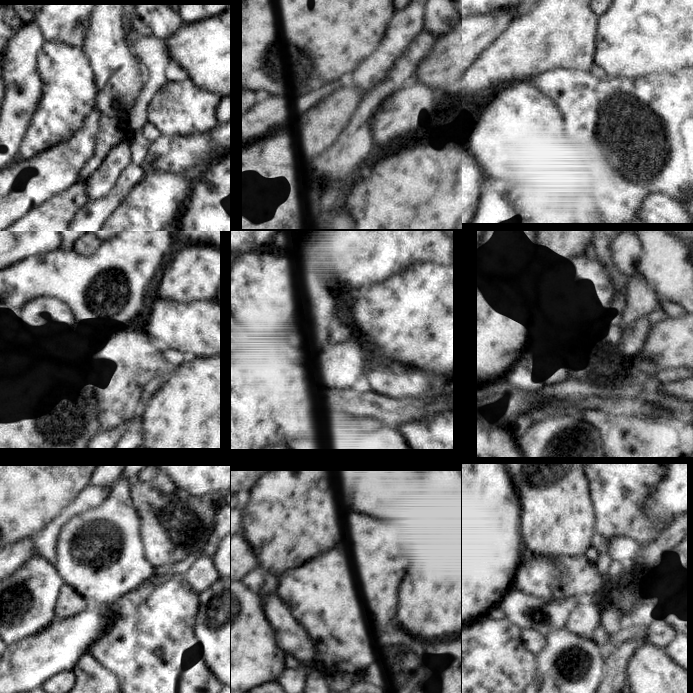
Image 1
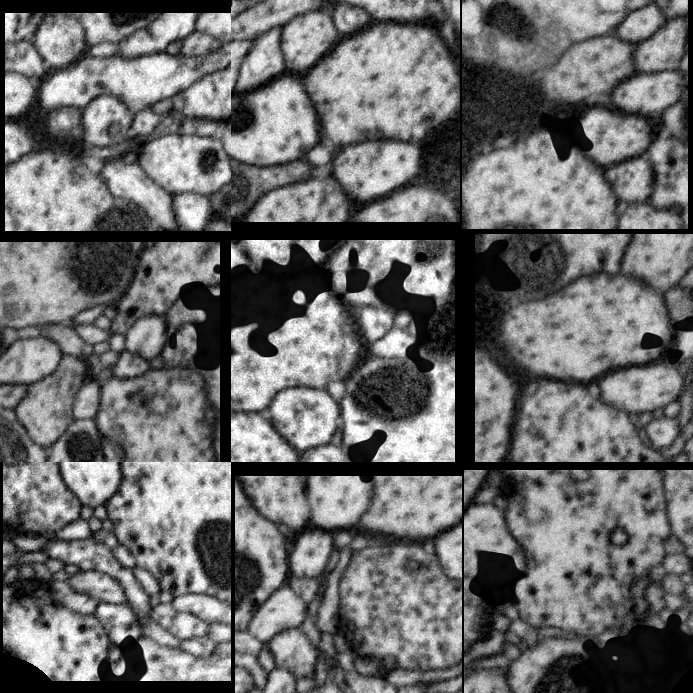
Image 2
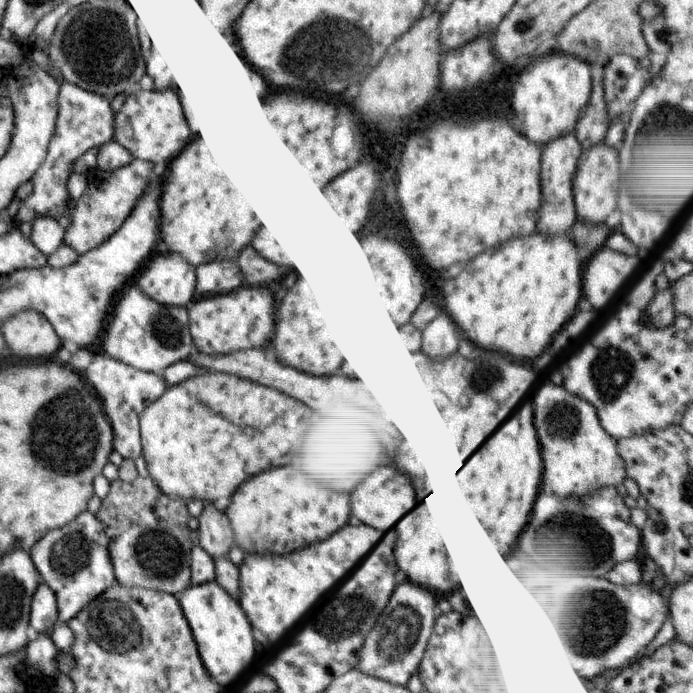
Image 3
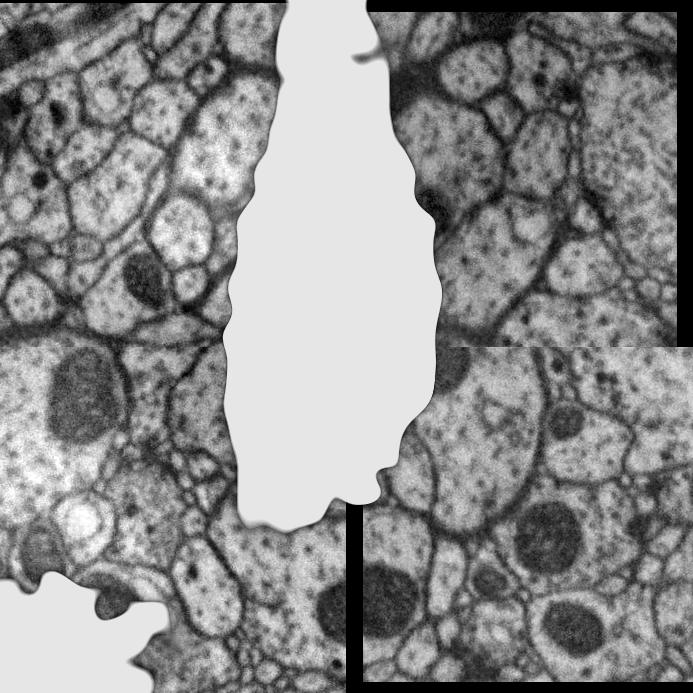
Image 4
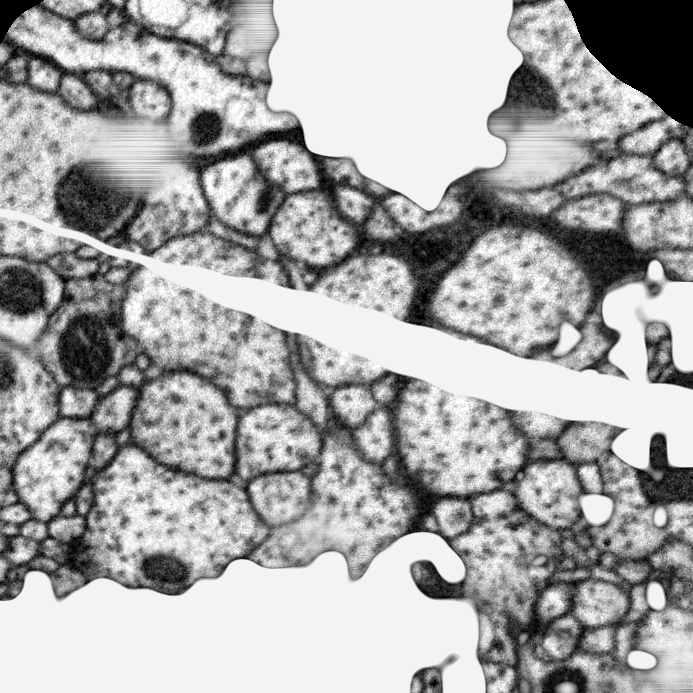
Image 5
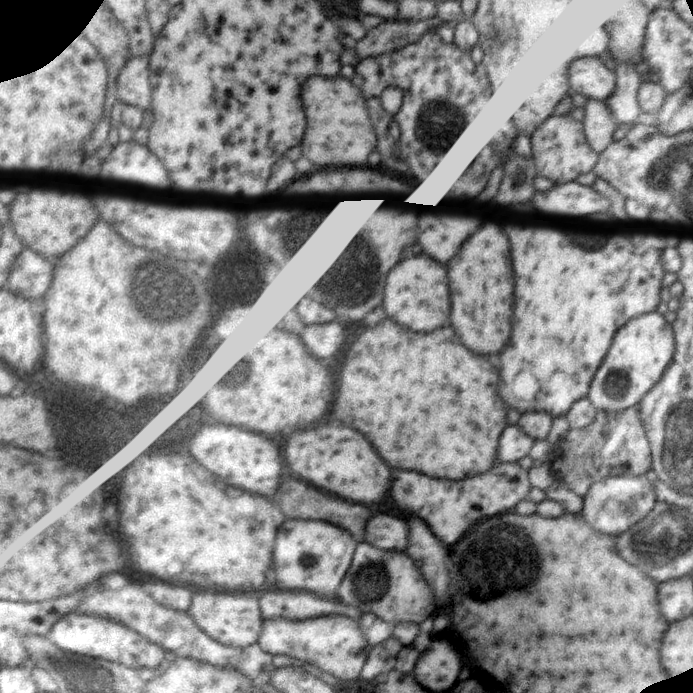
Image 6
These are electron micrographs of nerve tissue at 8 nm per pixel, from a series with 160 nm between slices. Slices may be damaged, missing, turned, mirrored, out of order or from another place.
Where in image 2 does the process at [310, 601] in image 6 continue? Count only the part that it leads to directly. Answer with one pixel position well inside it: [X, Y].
[264, 63]

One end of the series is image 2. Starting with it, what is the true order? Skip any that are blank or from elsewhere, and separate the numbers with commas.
2, 6, 4, 3, 5, 1

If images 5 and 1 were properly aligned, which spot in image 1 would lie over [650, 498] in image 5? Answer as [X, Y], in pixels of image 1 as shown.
[643, 207]

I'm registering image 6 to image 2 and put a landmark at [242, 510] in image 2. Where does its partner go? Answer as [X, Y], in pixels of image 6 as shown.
[527, 260]

